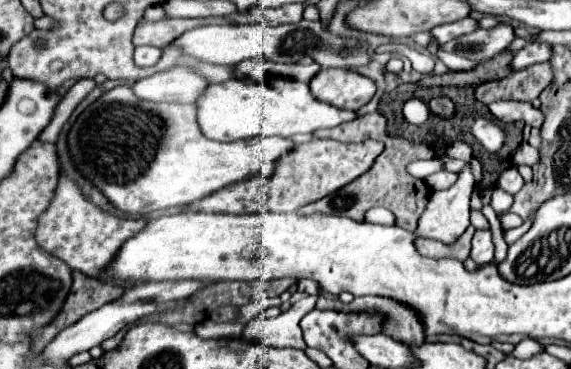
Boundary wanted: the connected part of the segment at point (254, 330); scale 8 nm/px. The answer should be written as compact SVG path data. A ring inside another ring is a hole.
M308 296L300 302L296 302L288 312L282 312L278 318L258 316L256 320L248 322L248 326L244 326L242 338L258 340L264 346L272 346L272 348L300 348L300 350L304 350L306 344L302 340L300 320L312 308L314 308L314 296Z

